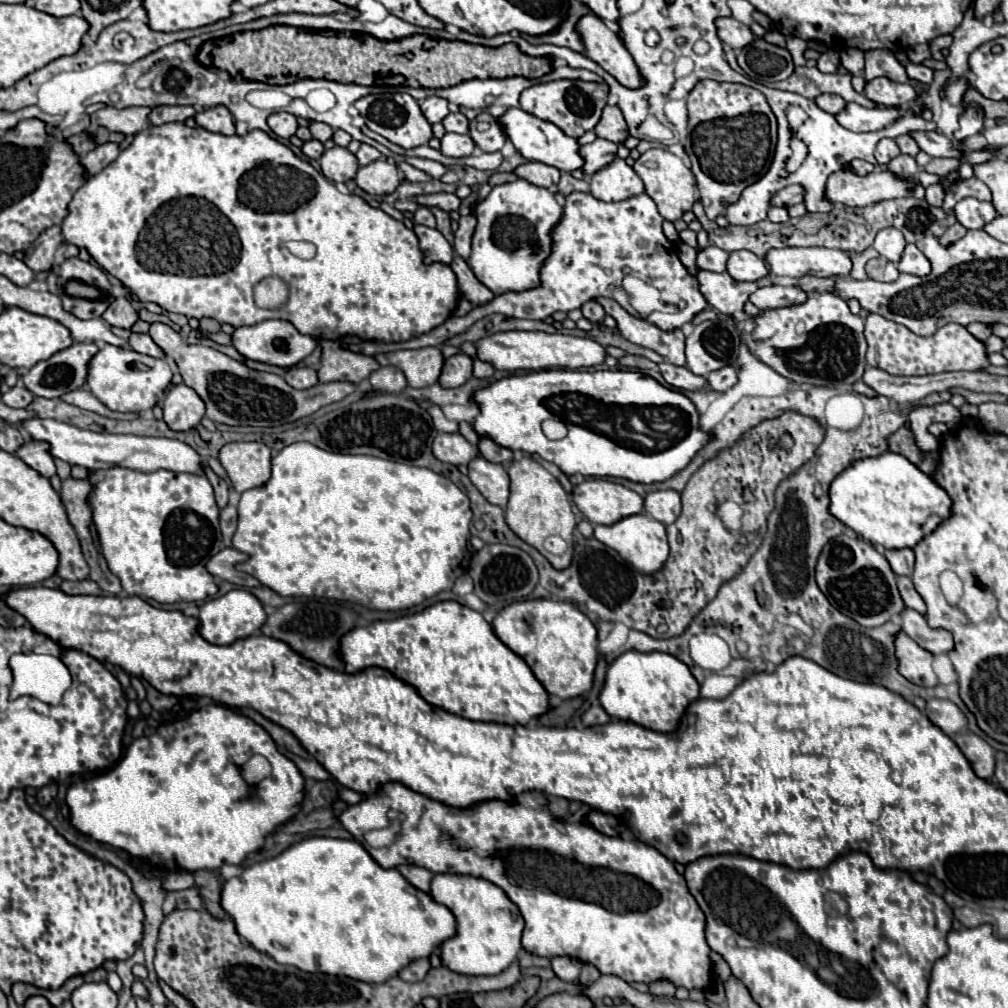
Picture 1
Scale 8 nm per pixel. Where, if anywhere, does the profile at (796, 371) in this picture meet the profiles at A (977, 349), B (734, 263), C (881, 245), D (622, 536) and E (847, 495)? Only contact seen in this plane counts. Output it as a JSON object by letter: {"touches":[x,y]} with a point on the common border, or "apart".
{"A":{"touches":[866,342]},"B":"apart","C":"apart","D":"apart","E":"apart"}

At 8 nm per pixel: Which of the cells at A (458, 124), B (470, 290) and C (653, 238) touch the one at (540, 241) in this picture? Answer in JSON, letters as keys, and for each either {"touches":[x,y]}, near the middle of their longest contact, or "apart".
{"A":"apart","B":{"touches":[478,279]},"C":{"touches":[543,262]}}

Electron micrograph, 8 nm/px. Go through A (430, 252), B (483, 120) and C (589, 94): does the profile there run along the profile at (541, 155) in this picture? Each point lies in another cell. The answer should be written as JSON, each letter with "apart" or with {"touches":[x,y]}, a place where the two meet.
{"A":"apart","B":{"touches":[503,128]},"C":{"touches":[548,122]}}

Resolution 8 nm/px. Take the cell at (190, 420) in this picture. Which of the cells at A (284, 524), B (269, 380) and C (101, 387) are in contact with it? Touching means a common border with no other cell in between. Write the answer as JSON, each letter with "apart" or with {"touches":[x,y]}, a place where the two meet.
{"A":"apart","B":{"touches":[198,396]},"C":{"touches":[165,394]}}

